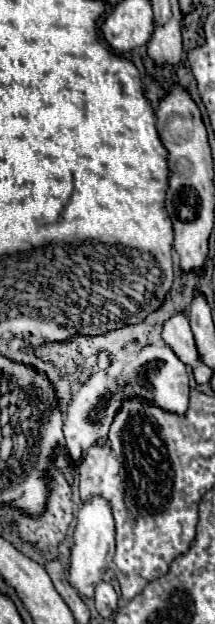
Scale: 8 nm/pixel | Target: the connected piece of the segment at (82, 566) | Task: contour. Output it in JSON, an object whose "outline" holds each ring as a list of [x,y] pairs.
{"outline":[[[91,498],[89,502],[83,504],[77,516],[77,526],[73,532],[73,546],[71,546],[71,560],[69,560],[69,570],[67,570],[69,584],[83,598],[93,598],[93,588],[101,580],[113,556],[115,556],[115,522],[111,516],[111,508],[103,498]]]}

